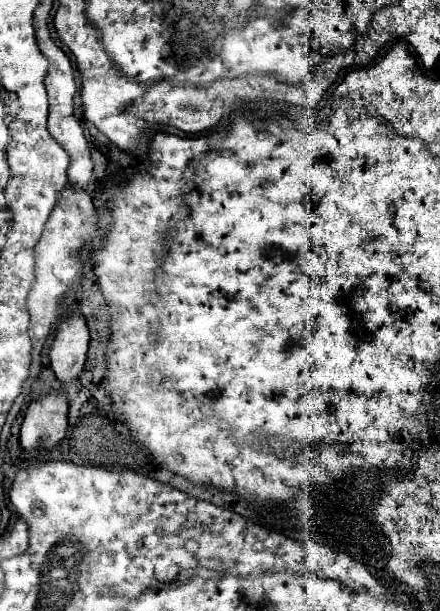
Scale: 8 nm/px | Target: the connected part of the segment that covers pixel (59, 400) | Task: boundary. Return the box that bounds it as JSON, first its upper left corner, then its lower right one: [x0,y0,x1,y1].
[21,393,69,449]

